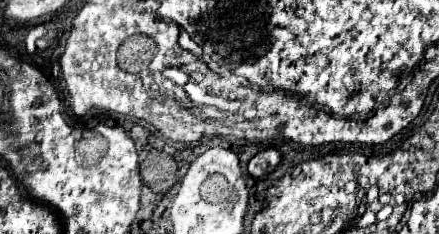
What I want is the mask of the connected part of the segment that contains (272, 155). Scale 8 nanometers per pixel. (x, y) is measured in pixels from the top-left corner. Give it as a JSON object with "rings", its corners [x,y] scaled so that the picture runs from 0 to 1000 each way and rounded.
{"rings":[[[610,632],[569,684],[565,735],[569,735],[569,752],[579,752],[588,769],[588,761],[601,761],[606,744],[615,744],[633,701],[638,701],[638,650],[624,632]]]}

